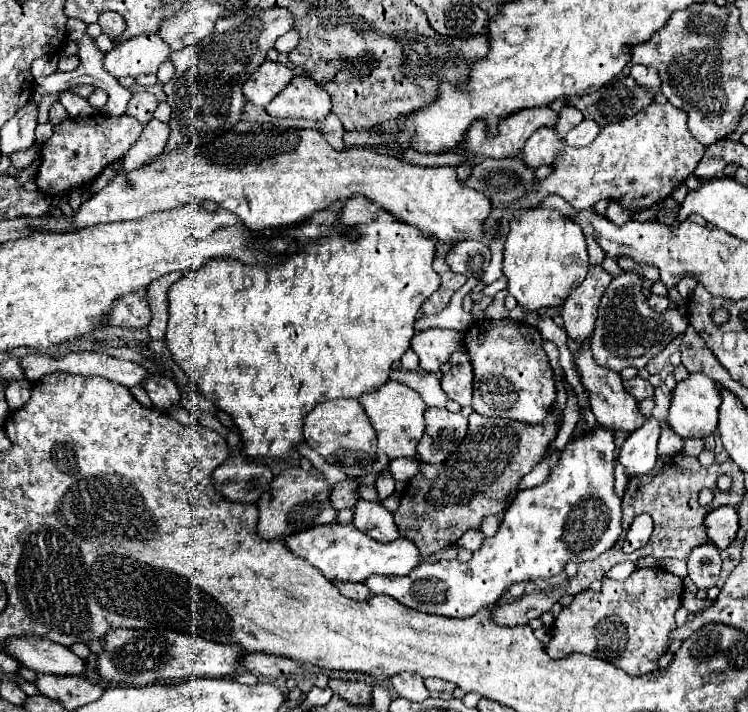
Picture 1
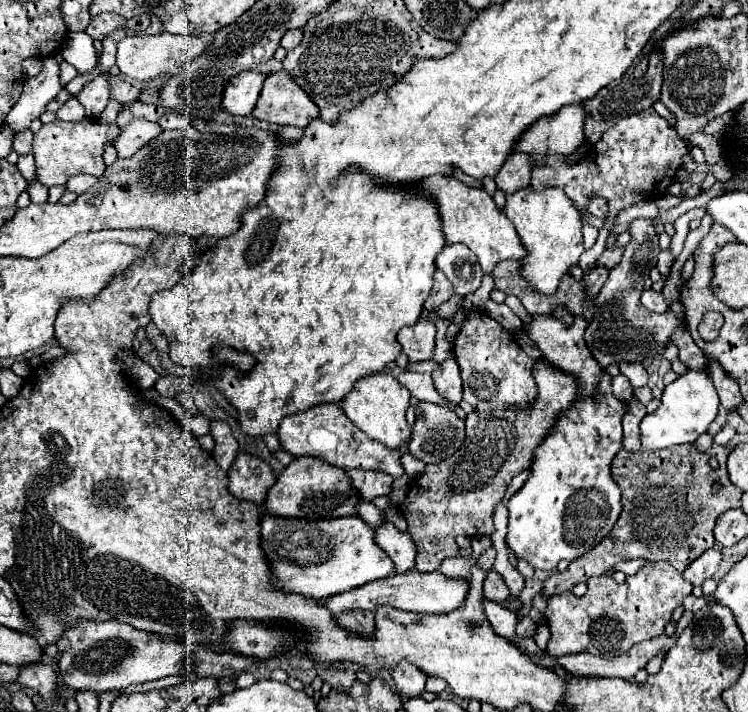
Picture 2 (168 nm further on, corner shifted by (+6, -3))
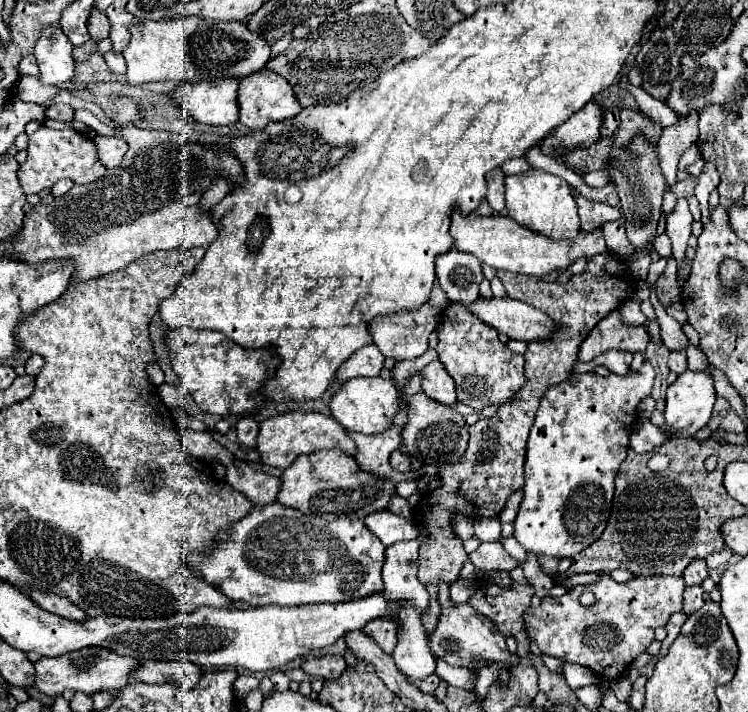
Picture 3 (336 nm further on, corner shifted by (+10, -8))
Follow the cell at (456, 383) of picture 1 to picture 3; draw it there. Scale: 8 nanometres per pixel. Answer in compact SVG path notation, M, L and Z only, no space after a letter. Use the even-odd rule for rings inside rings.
M439 360L427 364L421 370L421 378L423 378L423 392L431 400L435 400L439 404L445 404L445 406L453 406L457 402L457 398L455 398L455 382L447 374L445 366Z

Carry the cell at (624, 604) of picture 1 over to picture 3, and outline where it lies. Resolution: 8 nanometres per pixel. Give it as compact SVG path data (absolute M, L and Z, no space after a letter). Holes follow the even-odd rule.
M603 574L599 582L571 588L561 598L545 596L537 608L527 608L523 618L541 654L587 666L597 676L615 680L655 640L655 628L665 626L673 612L683 610L683 592L683 578L635 576L625 584L617 584L609 574ZM585 590L595 594L593 606L583 606L579 602Z

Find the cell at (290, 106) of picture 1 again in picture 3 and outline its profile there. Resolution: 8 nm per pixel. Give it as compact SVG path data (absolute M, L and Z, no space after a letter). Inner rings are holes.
M263 68L251 76L239 80L239 122L251 130L263 130L269 122L281 122L295 118L303 108L297 102L291 86L279 74Z

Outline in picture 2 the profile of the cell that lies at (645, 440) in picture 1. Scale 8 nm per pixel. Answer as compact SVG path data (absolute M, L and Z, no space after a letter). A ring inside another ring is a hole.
M689 369L685 375L677 377L677 381L665 387L659 409L653 415L645 415L645 419L641 421L643 447L663 449L681 443L693 443L699 435L703 435L709 429L709 425L717 417L717 407L719 407L719 397L709 373Z

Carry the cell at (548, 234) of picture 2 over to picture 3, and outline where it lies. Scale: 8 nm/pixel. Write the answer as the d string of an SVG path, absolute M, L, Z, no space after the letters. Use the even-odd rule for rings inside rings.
M529 170L525 174L507 176L505 178L505 200L509 216L533 230L535 234L545 234L545 238L553 240L569 240L575 238L579 232L579 214L575 198L569 190L569 184L553 174L547 174L543 170Z

